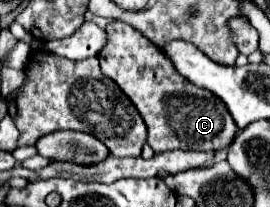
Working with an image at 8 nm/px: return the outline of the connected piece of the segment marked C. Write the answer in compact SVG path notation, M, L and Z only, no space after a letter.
M111 21L105 31L109 41L99 53L101 71L113 79L137 107L147 125L147 143L155 153L173 149L221 151L231 145L237 125L219 97L185 81L185 77L173 69L173 63L131 25Z

